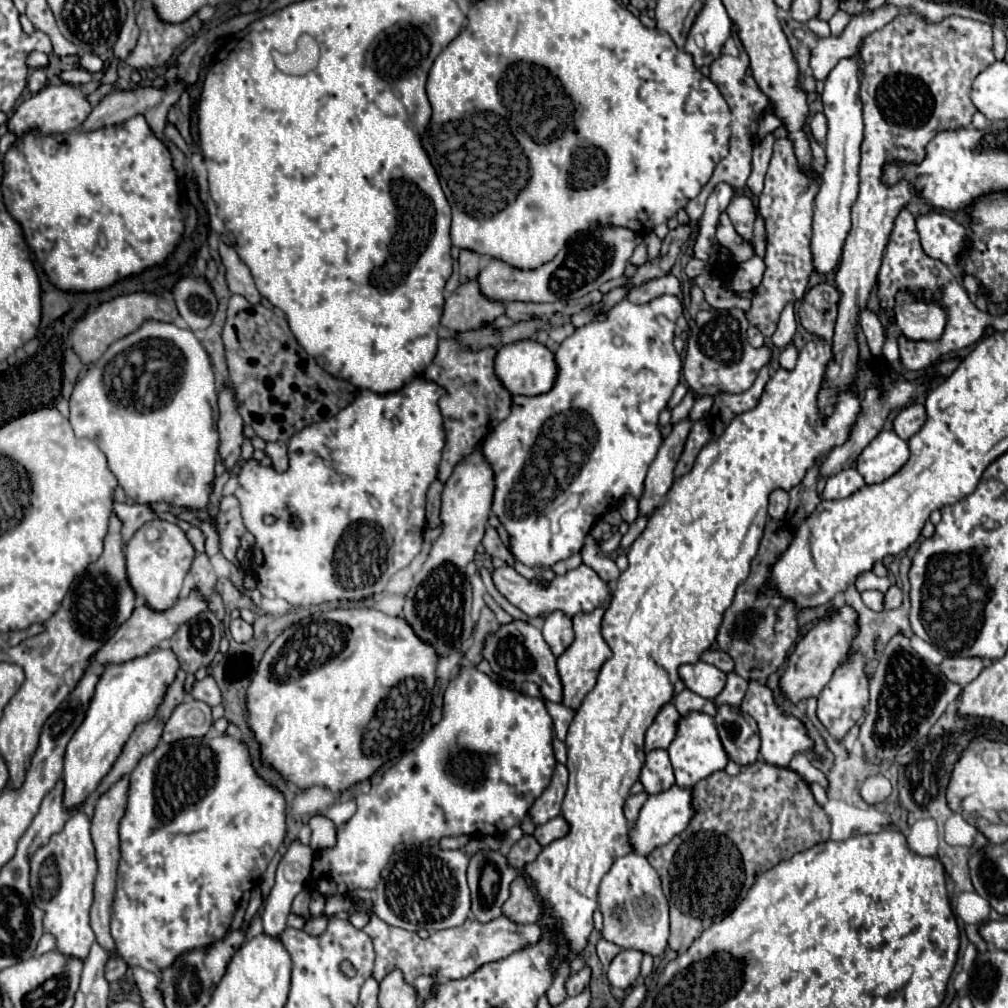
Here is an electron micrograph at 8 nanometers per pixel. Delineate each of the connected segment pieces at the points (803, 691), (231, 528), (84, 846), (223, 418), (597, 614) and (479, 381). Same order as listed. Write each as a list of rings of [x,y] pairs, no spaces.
[[[841,607],[831,621],[817,623],[803,639],[797,641],[789,663],[779,677],[779,689],[791,703],[799,703],[809,697],[817,697],[823,687],[831,681],[833,671],[839,667],[841,659],[851,651],[851,641],[855,635],[855,611],[851,607]]]
[[[231,495],[231,497],[223,497],[221,505],[219,505],[219,515],[217,515],[217,527],[219,527],[219,537],[221,537],[221,551],[223,555],[235,563],[239,569],[239,561],[235,557],[237,547],[239,547],[239,539],[245,533],[245,525],[243,525],[243,517],[241,517],[241,507],[239,501]]]
[[[79,811],[71,815],[63,831],[51,835],[49,843],[35,851],[31,859],[31,889],[35,905],[45,911],[43,925],[45,931],[55,935],[57,949],[61,953],[81,959],[87,957],[89,947],[95,941],[95,933],[89,925],[89,907],[93,903],[95,875],[97,861],[91,841],[91,821],[83,811]]]
[[[221,387],[219,393],[219,459],[225,463],[225,471],[231,471],[241,457],[243,443],[243,419],[237,413],[237,401],[229,387]]]
[[[607,605],[595,609],[587,615],[577,615],[573,619],[575,641],[571,643],[571,647],[563,655],[557,657],[557,671],[559,671],[559,677],[561,677],[561,685],[563,685],[563,701],[561,703],[569,709],[577,709],[583,703],[585,695],[595,687],[599,669],[611,657],[611,649],[601,635],[601,619],[603,619],[605,609],[607,609]]]
[[[455,337],[439,339],[437,355],[423,373],[423,377],[447,389],[447,395],[439,399],[439,409],[443,413],[443,425],[447,433],[447,443],[443,447],[443,459],[439,465],[441,481],[447,481],[453,467],[463,461],[479,443],[483,443],[487,433],[491,433],[495,425],[503,421],[511,411],[511,395],[493,371],[495,353],[495,347],[473,351],[461,345],[461,341]]]

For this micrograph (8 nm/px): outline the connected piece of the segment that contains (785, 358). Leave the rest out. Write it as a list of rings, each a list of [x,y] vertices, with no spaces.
[[[787,345],[783,351],[781,351],[781,355],[779,355],[779,367],[781,369],[793,369],[795,367],[795,363],[797,363],[797,349],[793,347],[793,345]]]

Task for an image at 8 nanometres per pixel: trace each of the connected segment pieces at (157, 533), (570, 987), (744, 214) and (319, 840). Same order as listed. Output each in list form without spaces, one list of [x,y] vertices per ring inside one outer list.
[[[153,519],[147,521],[141,529],[137,529],[135,535],[129,539],[129,543],[125,545],[125,557],[129,583],[135,589],[135,593],[143,595],[149,607],[165,611],[177,601],[181,593],[183,579],[195,557],[195,549],[177,523]]]
[[[583,967],[579,973],[571,975],[571,977],[567,979],[567,995],[569,995],[569,997],[579,995],[579,993],[581,993],[581,991],[587,987],[589,977],[591,977],[591,971],[589,971],[587,967]]]
[[[737,195],[733,197],[733,201],[727,207],[727,215],[731,217],[735,231],[745,239],[751,241],[753,239],[753,223],[755,223],[755,207],[749,195]]]
[[[315,815],[309,819],[309,827],[311,827],[311,847],[315,851],[335,845],[335,825],[329,817]]]

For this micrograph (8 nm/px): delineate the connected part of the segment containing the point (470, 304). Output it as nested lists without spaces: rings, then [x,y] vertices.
[[[477,279],[461,283],[447,299],[441,315],[441,325],[455,331],[469,331],[483,327],[485,321],[493,321],[505,313],[505,305],[495,299],[487,299],[481,293]]]

